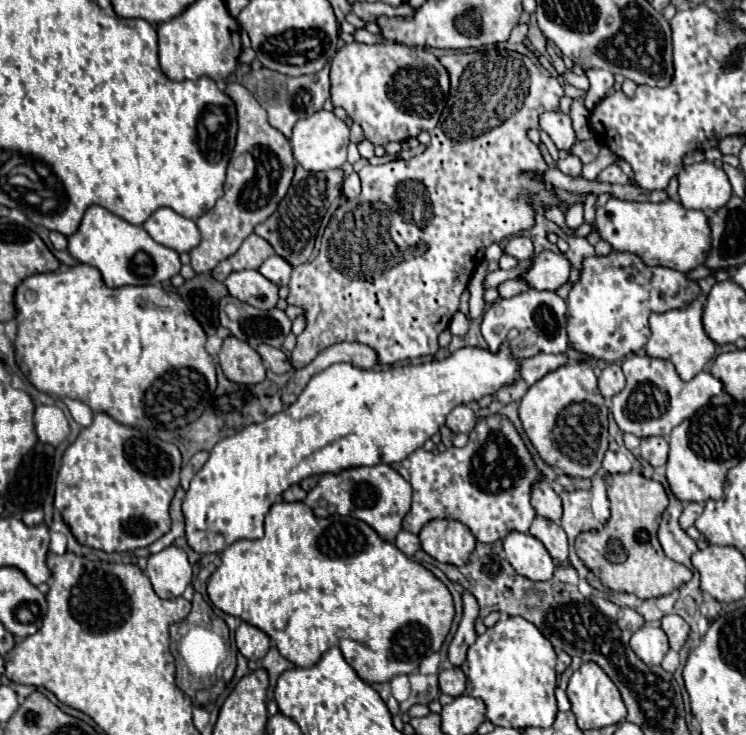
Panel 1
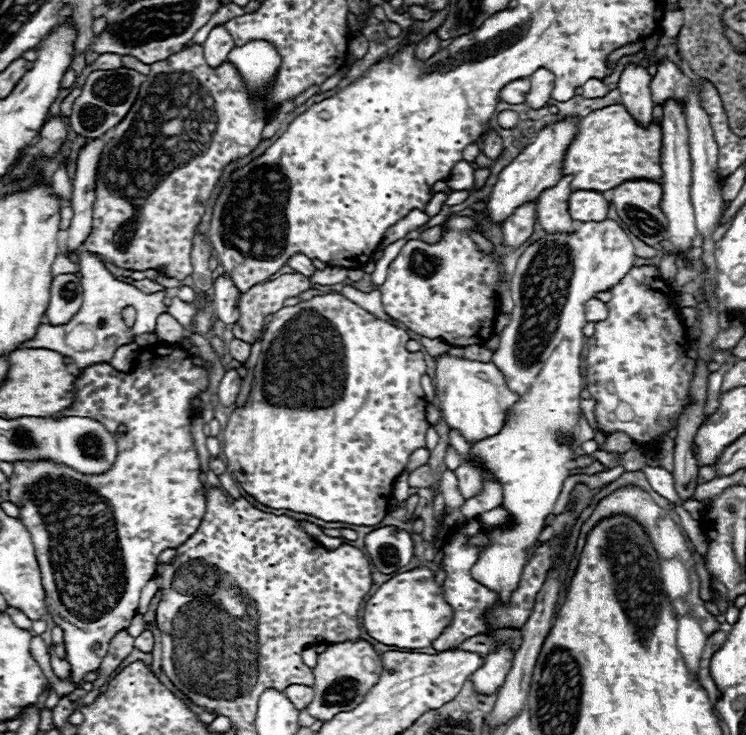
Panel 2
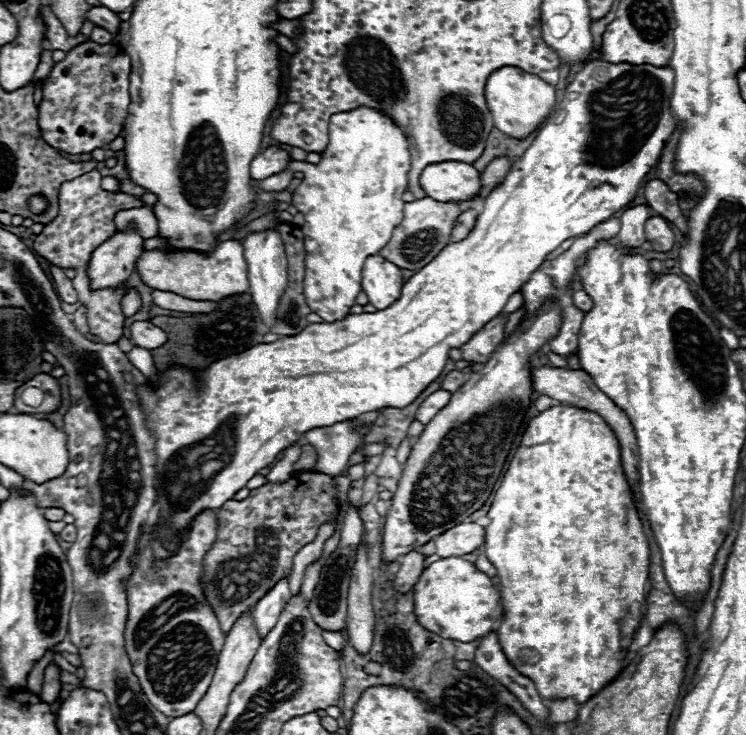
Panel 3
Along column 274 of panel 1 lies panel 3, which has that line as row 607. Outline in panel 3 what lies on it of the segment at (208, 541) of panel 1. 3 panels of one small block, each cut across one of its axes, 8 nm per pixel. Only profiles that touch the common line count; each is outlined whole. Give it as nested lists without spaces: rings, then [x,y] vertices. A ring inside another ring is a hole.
[[[450,556],[432,562],[422,570],[418,582],[414,584],[414,614],[418,622],[428,630],[448,640],[472,642],[496,630],[496,622],[502,614],[500,596],[494,582],[482,574],[472,562]]]

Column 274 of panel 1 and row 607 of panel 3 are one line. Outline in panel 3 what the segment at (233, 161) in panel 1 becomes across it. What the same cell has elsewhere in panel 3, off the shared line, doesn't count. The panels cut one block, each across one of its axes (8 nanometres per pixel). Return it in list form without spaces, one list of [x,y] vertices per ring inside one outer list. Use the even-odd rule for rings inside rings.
[[[206,510],[196,516],[192,530],[184,536],[176,556],[152,564],[150,540],[142,542],[136,570],[128,580],[128,620],[124,630],[126,654],[138,676],[146,698],[168,718],[194,712],[206,694],[218,654],[224,646],[224,632],[200,588],[202,558],[216,538],[216,516]]]

